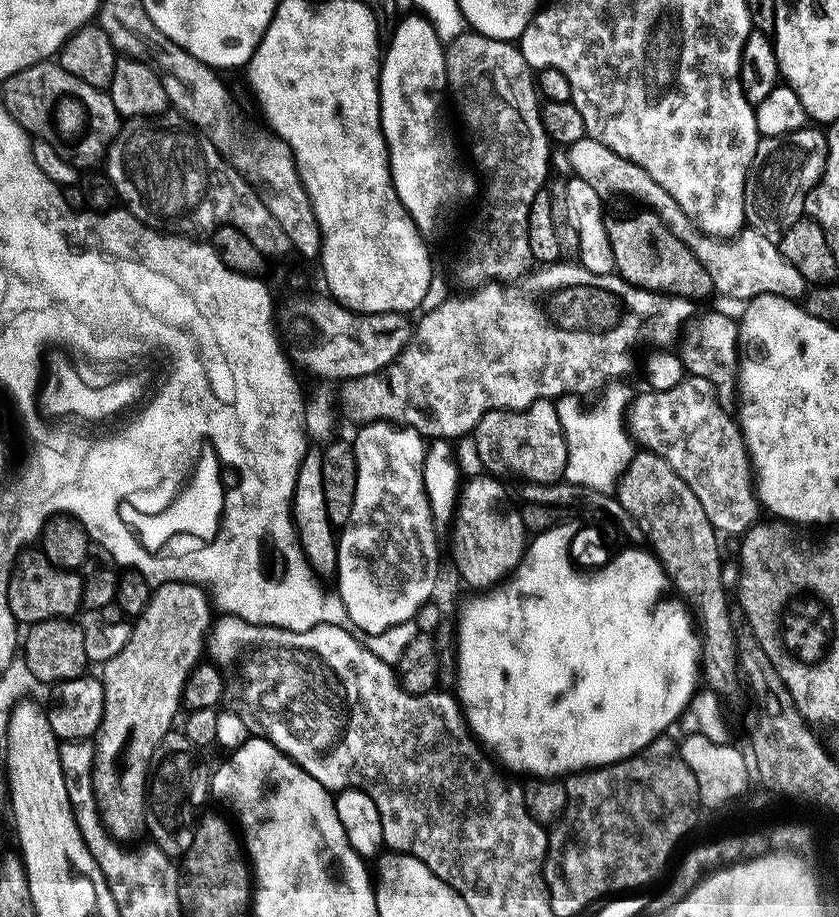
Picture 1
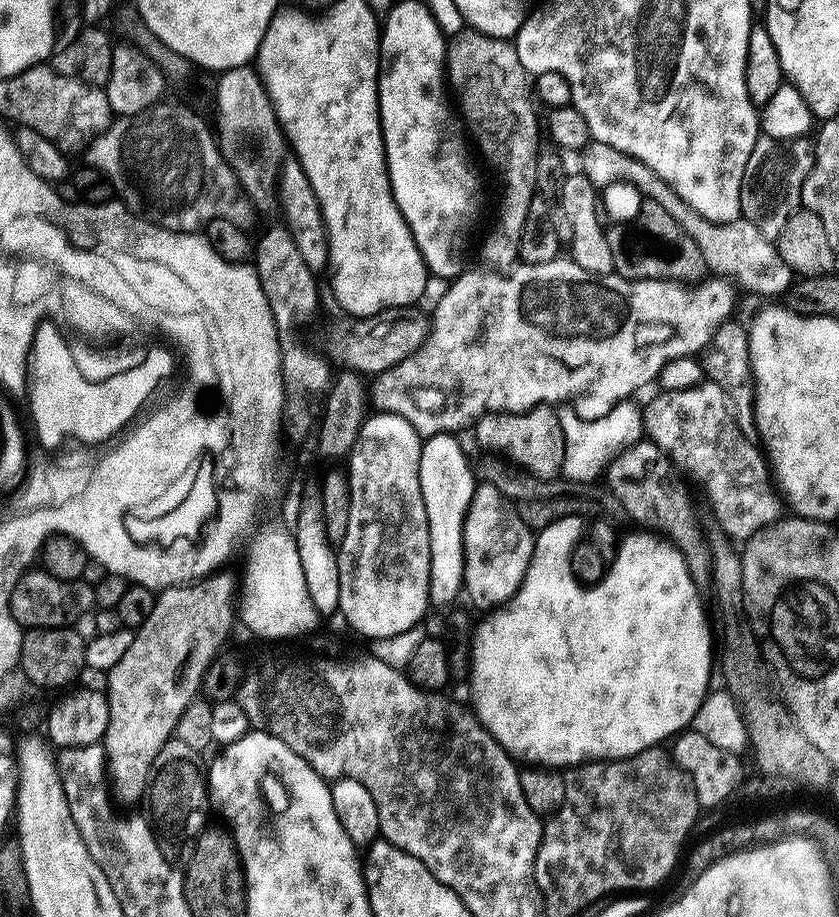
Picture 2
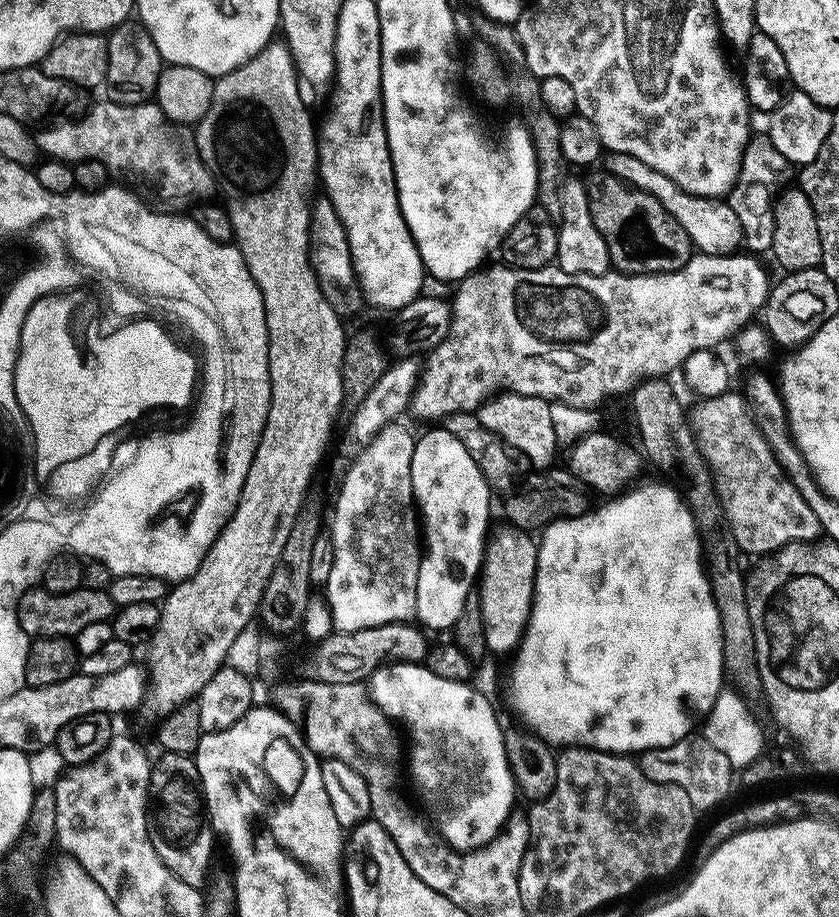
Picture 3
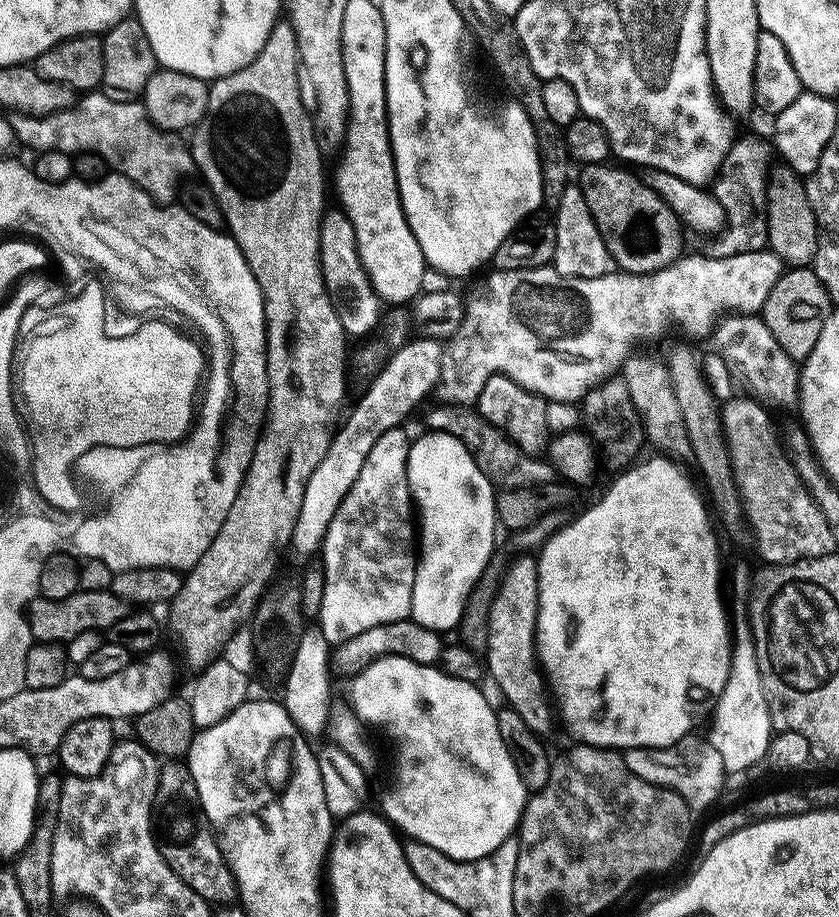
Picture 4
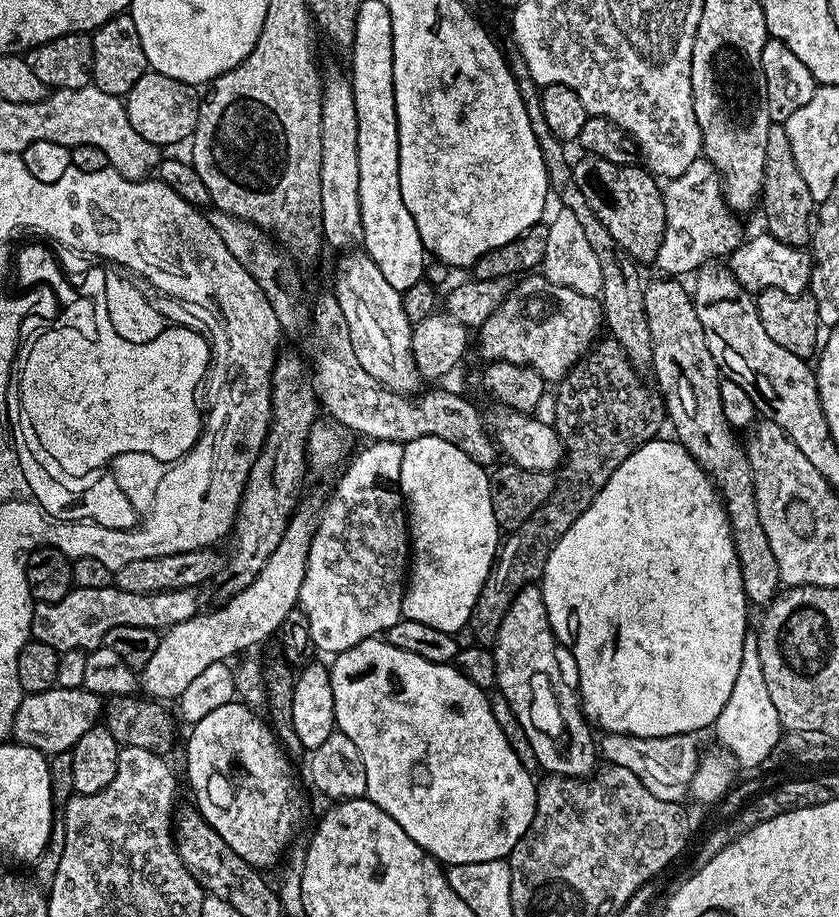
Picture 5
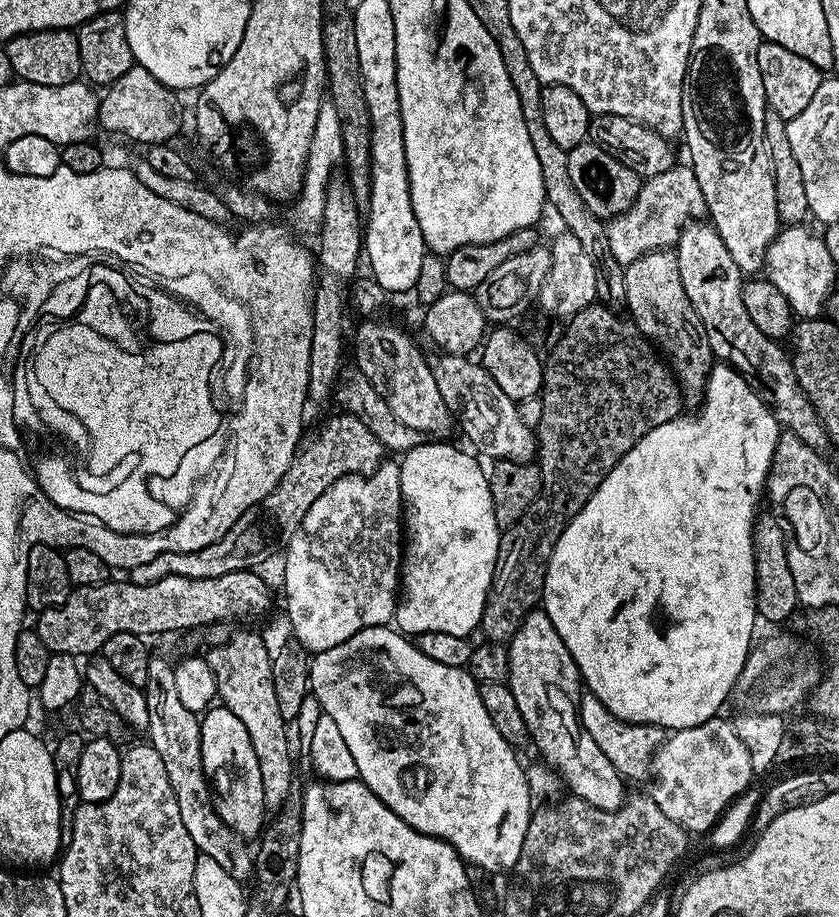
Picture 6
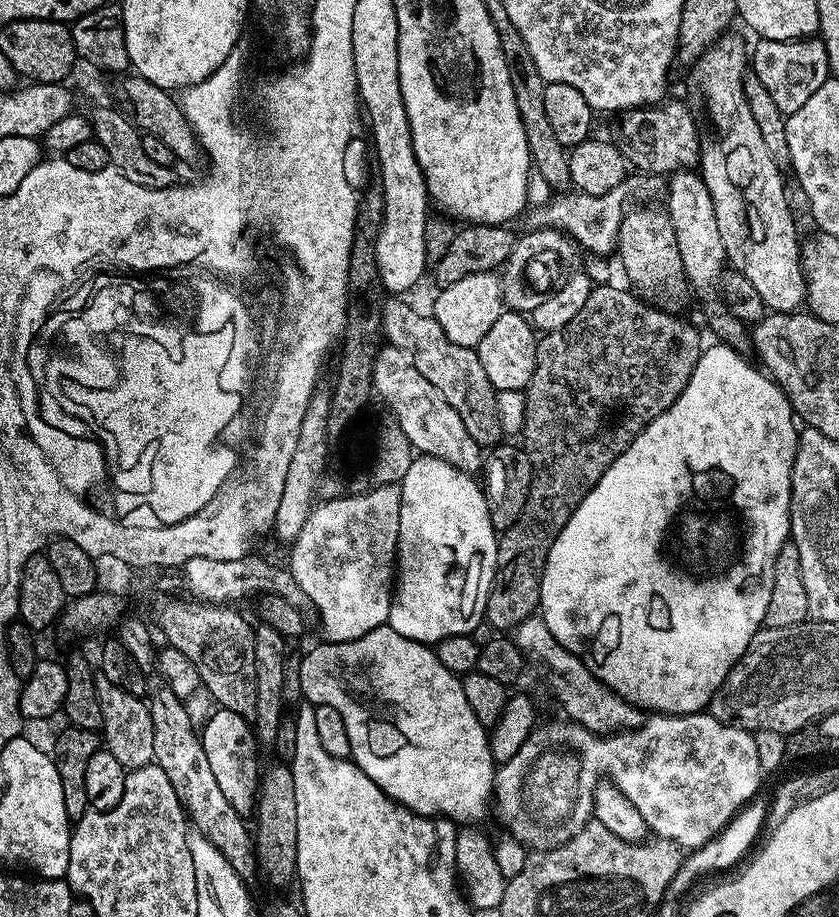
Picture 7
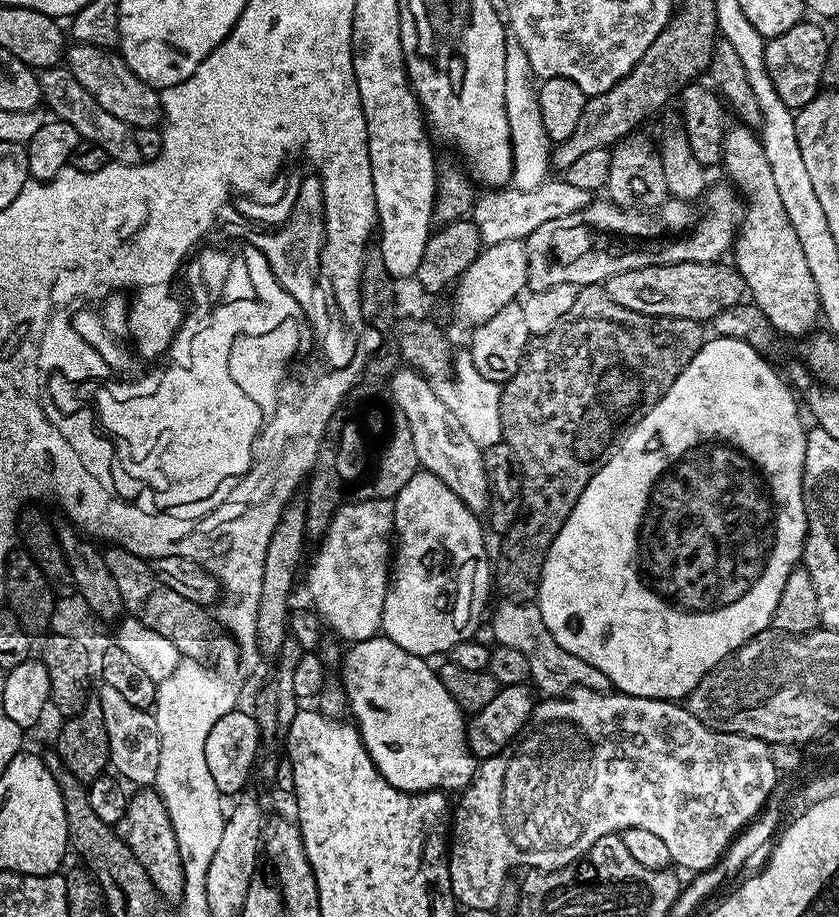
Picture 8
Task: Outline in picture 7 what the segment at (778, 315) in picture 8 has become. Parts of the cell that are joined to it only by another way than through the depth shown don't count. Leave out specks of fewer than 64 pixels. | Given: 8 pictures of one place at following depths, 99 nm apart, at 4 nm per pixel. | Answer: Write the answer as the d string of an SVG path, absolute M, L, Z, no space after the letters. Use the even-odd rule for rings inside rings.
M721 35L687 69L688 81L684 84L684 92L688 95L686 103L692 112L700 139L698 171L714 202L714 218L718 218L718 234L722 234L722 246L728 255L727 263L735 271L750 278L765 309L795 312L806 300L802 240L796 237L796 220L792 217L788 192L780 177L781 165L776 164L770 150L766 150L766 142L762 142L762 130L758 130L758 122L754 122L754 114L750 114L750 102L744 93L744 81L750 72L749 53L746 48L744 52L744 44L738 37L730 35Z

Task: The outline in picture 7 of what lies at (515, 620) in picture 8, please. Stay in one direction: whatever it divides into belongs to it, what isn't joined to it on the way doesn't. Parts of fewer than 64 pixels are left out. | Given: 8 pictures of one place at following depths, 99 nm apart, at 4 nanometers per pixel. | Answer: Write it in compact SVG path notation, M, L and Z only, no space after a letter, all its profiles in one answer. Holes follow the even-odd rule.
M539 615L526 618L514 630L514 639L520 652L529 660L537 660L544 667L544 676L552 687L558 703L564 707L563 715L574 724L581 724L586 730L597 734L619 734L625 730L639 728L642 723L641 709L628 701L612 689L607 688L595 674L580 661L570 650L566 650L550 634L546 622Z

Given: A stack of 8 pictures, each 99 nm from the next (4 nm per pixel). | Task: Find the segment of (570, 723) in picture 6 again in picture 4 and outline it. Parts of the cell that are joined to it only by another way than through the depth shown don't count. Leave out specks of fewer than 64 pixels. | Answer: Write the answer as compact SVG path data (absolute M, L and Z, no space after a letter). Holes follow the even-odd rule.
M528 554L520 559L509 570L507 568L490 610L486 668L490 676L496 679L501 694L508 699L505 701L518 714L522 714L530 730L534 730L541 738L548 738L552 732L552 708L548 705L549 689L545 677L538 671L536 650L536 619L540 613L540 565Z

